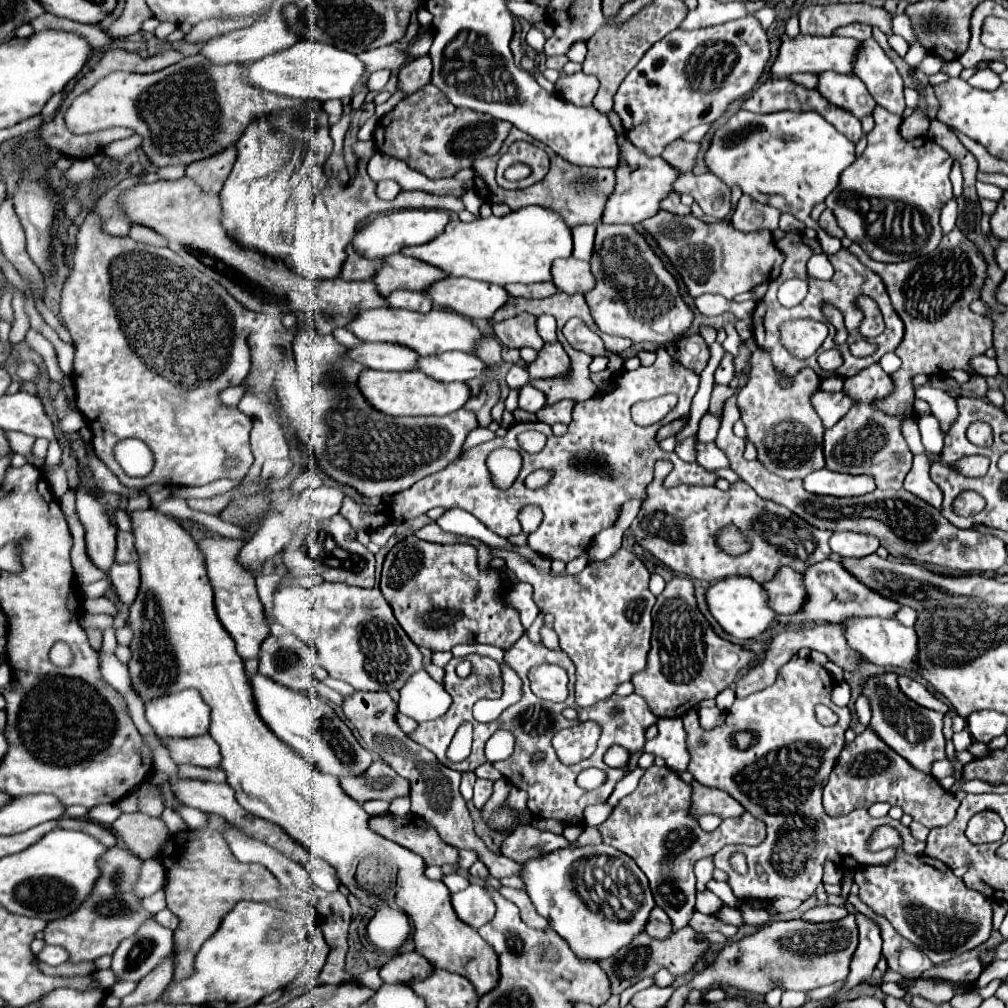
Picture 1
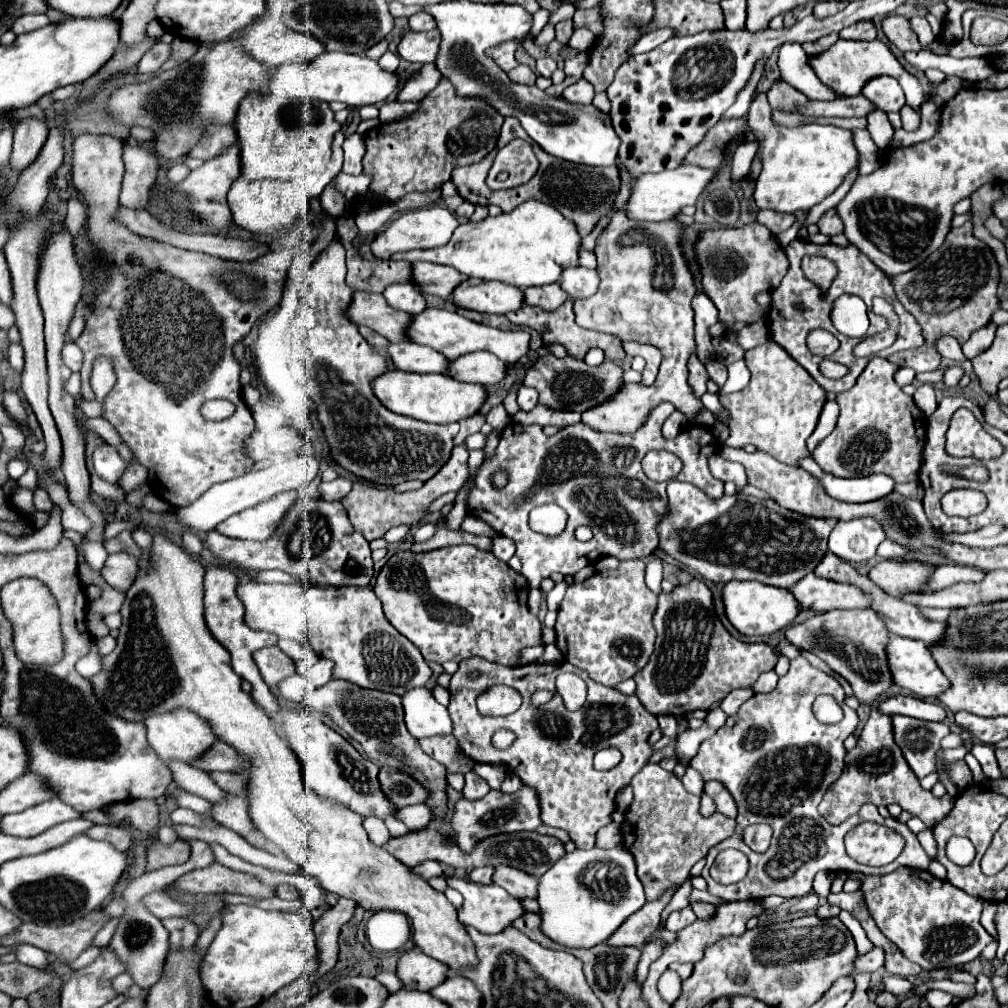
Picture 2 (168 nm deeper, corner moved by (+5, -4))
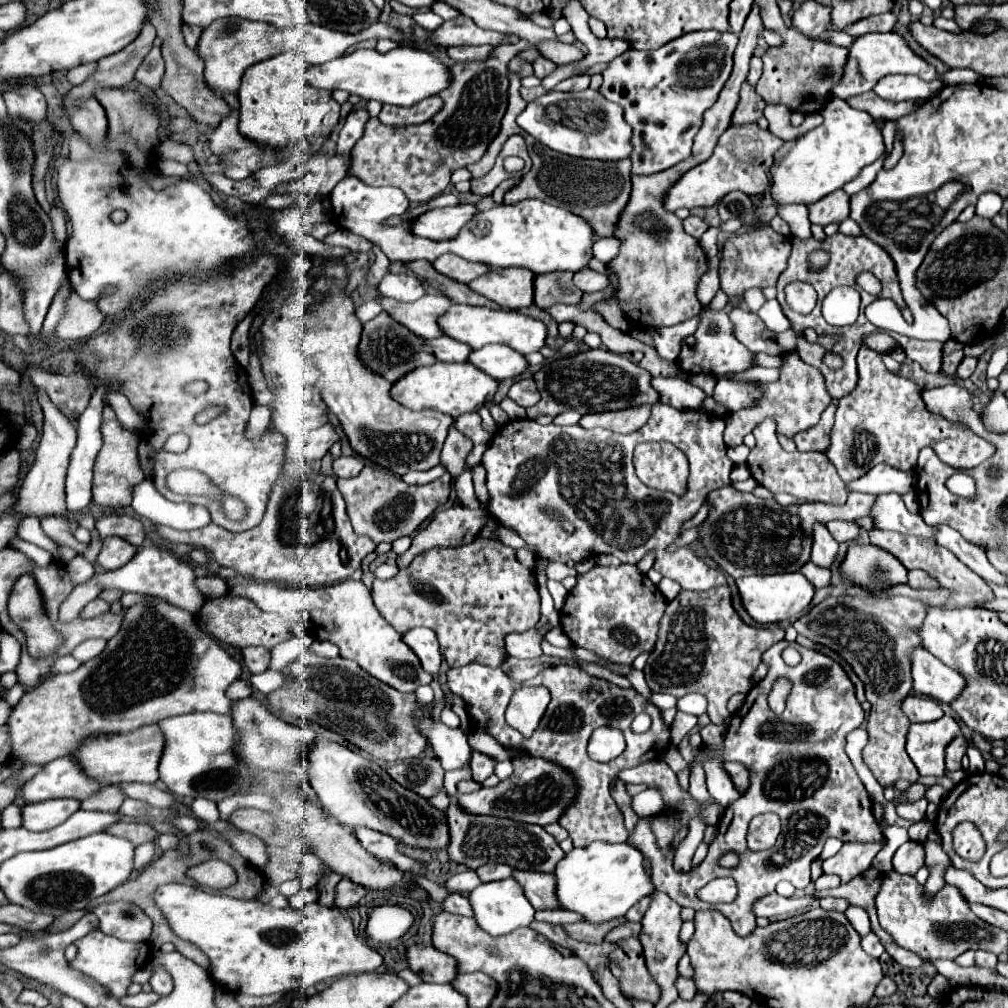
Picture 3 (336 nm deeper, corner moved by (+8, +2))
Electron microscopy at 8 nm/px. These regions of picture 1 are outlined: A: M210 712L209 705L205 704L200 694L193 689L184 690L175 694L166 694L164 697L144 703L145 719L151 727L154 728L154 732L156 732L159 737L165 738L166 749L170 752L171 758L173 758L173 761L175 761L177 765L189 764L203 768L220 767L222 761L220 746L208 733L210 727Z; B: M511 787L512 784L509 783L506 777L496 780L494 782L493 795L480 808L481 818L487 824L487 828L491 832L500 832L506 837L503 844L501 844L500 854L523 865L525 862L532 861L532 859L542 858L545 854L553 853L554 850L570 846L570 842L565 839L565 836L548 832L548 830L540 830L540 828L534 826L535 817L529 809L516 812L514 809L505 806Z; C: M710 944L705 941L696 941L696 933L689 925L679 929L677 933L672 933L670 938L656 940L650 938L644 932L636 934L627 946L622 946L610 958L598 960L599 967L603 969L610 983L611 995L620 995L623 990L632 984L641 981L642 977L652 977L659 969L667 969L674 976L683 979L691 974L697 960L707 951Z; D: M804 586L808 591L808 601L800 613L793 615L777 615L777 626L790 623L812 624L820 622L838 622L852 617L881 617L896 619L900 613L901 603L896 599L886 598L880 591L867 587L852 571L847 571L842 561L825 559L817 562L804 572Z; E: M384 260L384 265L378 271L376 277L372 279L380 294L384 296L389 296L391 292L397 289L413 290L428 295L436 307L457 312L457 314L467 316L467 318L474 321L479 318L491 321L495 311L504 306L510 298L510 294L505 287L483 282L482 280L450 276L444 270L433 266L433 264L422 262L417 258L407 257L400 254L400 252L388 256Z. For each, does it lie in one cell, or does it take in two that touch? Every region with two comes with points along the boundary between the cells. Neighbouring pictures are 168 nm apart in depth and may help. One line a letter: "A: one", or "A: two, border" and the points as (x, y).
A: two, border (207, 733), (190, 738), (165, 738)
B: two, border (532, 823), (519, 825), (510, 834), (505, 836)
C: one
D: one
E: two, border (448, 277), (434, 283), (427, 290), (428, 294)

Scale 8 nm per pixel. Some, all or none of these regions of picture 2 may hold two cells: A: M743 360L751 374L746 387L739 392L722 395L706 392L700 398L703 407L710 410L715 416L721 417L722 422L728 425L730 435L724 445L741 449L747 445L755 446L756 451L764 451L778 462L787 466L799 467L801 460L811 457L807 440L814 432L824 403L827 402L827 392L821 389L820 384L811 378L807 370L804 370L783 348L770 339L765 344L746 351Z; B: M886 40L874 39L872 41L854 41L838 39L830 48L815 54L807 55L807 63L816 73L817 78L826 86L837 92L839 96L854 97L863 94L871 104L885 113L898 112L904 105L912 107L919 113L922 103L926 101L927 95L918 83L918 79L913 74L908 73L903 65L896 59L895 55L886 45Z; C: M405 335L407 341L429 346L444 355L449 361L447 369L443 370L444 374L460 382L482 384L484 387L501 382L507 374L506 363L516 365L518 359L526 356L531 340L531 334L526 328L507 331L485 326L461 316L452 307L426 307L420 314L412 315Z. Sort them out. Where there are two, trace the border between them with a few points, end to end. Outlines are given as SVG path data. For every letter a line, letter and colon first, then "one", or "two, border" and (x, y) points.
A: two, border (719, 395), (718, 399), (721, 405), (730, 416), (727, 424)
B: two, border (861, 93), (862, 87), (872, 77), (880, 74), (891, 75), (899, 83), (906, 104)
C: two, border (449, 361), (472, 351), (486, 350), (495, 354), (505, 363)

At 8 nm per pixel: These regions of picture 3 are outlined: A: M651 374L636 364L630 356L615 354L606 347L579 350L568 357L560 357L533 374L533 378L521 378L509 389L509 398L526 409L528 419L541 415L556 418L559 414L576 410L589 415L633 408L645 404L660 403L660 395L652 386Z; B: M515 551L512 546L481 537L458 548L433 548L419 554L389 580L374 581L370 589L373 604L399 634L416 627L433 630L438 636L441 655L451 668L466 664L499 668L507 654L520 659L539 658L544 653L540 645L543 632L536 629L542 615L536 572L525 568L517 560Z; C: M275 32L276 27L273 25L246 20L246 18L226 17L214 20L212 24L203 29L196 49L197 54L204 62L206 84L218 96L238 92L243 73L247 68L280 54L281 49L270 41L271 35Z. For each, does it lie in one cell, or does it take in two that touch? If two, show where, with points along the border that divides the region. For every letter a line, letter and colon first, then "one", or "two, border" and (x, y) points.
A: two, border (533, 377), (540, 399), (537, 403), (526, 409)
B: two, border (535, 629), (510, 632), (503, 639), (504, 648), (507, 653)
C: one

